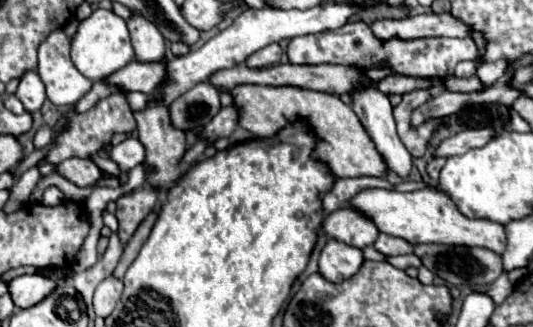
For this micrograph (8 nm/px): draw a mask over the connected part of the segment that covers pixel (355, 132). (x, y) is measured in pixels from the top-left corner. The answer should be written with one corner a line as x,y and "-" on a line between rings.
236,85
230,95
234,97
232,105
238,109
238,125
250,131
254,137
272,137
288,121
294,121
296,115
302,115
318,135
314,157
328,163
336,177
386,177
388,165
378,153
376,145
370,141
370,135
358,121
358,115
350,105
344,105
338,97
334,97
334,93
294,89
290,85

